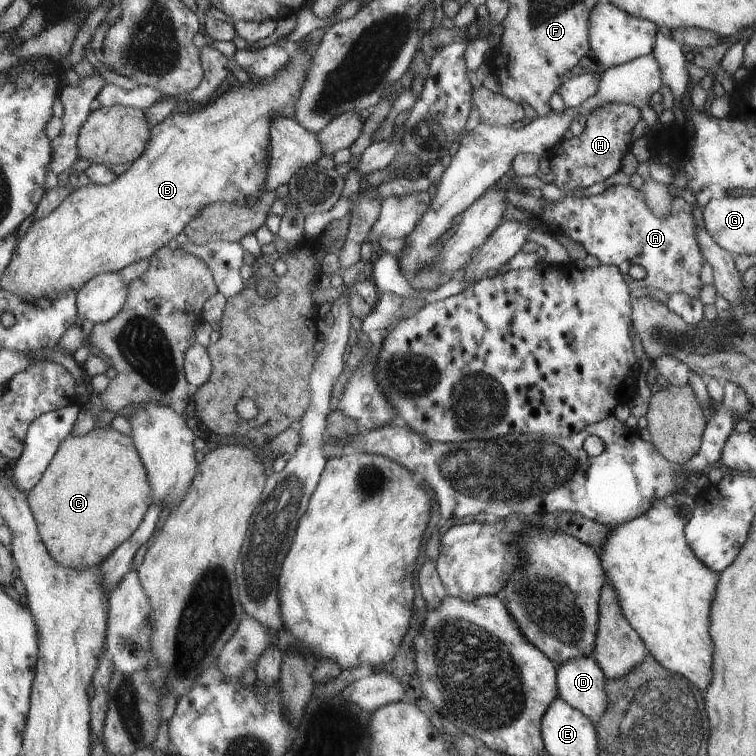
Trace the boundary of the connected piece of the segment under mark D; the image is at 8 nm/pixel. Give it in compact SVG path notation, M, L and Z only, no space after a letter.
M581 655L557 665L558 697L584 713L593 725L608 708L606 684L603 670L591 656Z

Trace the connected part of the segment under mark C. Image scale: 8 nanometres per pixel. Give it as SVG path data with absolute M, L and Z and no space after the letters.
M109 424L109 428L93 428L83 434L83 436L67 435L63 442L59 443L56 454L52 456L51 462L48 464L47 470L41 475L39 482L31 491L26 493L29 508L36 521L36 531L40 534L40 539L43 541L44 546L48 549L49 554L52 555L53 560L57 564L63 564L65 568L89 568L95 564L101 564L102 560L111 555L113 550L117 548L118 544L127 540L133 534L133 531L139 526L141 519L144 518L145 512L152 502L152 484L148 481L148 474L144 468L143 462L140 460L140 454L133 444L132 437L123 434Z

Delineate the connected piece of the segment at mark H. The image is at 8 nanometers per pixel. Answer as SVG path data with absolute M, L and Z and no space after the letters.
M609 102L595 108L588 114L585 127L579 136L563 138L550 150L547 159L549 170L553 172L552 183L559 190L573 191L601 182L619 170L621 159L624 158L623 154L630 150L629 134L637 120L639 120L639 112L633 104Z

